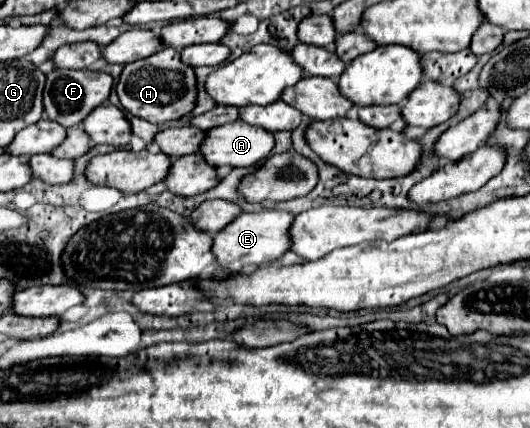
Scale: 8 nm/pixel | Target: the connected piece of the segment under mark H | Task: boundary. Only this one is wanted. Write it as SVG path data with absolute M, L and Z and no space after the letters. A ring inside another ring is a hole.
M161 49L159 53L133 61L125 65L119 83L117 83L117 95L121 105L133 113L135 117L141 117L149 123L167 123L177 121L183 115L189 115L195 109L197 103L197 77L193 67L185 65L179 57L177 49Z

